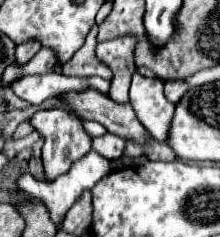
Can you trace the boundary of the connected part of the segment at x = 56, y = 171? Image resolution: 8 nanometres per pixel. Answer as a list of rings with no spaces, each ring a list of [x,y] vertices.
[[[40,109],[30,119],[36,131],[44,137],[44,149],[42,149],[42,165],[46,181],[54,181],[58,175],[66,173],[74,161],[82,159],[90,151],[90,135],[82,129],[82,121],[64,109]]]

